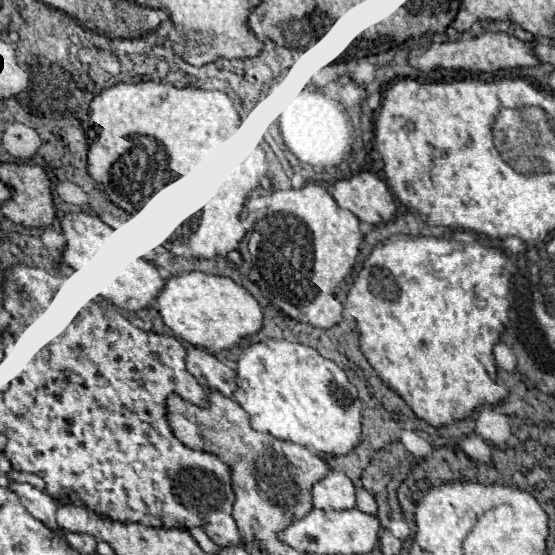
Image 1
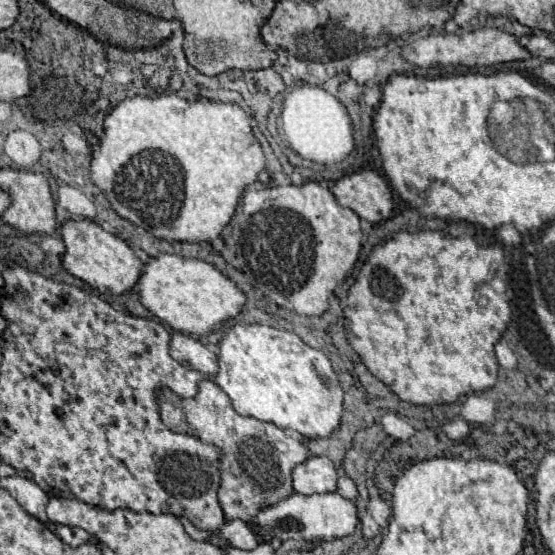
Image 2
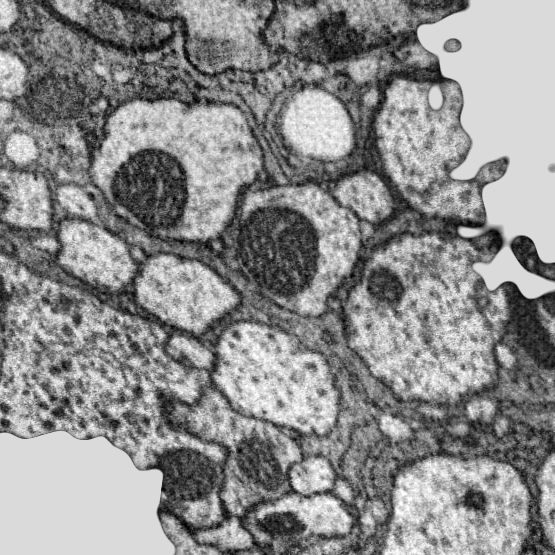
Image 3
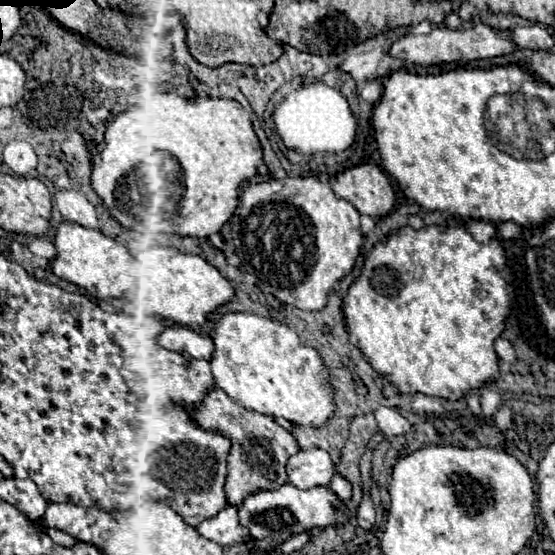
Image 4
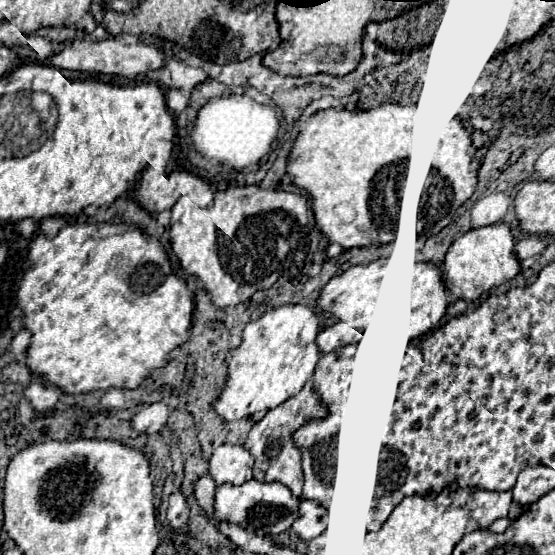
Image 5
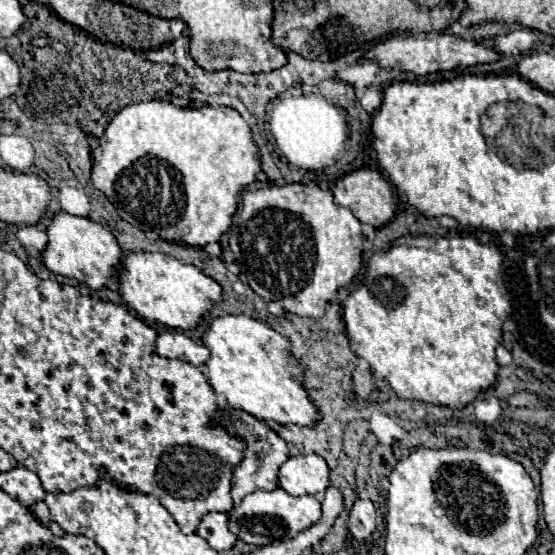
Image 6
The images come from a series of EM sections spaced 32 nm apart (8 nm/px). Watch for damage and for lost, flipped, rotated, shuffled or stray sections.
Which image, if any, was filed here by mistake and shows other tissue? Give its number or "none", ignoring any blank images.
none

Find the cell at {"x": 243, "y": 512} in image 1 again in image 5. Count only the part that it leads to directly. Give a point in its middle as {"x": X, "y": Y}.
{"x": 270, "y": 442}

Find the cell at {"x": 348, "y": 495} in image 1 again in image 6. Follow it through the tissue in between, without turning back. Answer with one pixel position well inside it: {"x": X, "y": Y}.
{"x": 304, "y": 475}

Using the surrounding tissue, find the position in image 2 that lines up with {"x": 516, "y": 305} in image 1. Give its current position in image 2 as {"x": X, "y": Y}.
{"x": 516, "y": 302}

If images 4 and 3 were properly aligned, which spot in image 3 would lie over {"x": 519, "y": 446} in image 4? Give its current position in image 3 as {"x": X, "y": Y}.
{"x": 519, "y": 453}

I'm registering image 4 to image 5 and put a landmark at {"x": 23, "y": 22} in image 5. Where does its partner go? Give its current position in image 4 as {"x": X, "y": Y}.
{"x": 534, "y": 9}

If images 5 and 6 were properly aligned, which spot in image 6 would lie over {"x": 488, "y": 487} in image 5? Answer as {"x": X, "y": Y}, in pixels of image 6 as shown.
{"x": 69, "y": 491}

